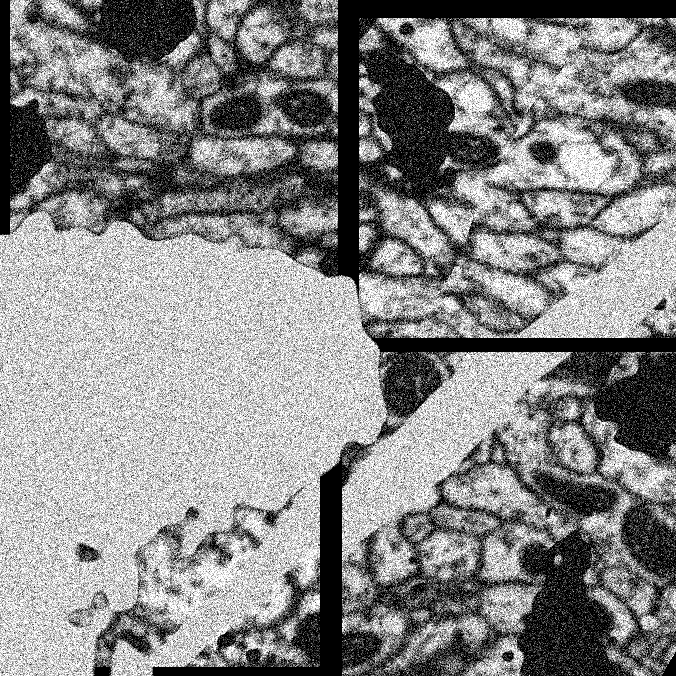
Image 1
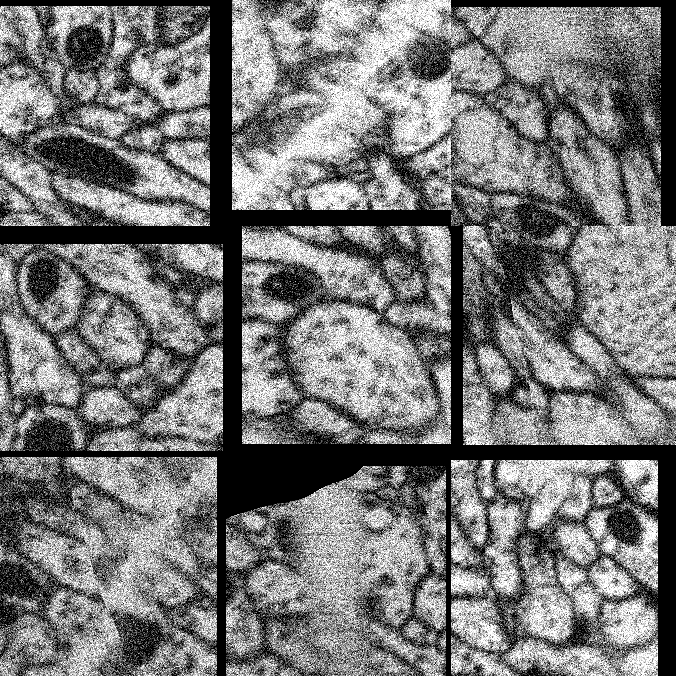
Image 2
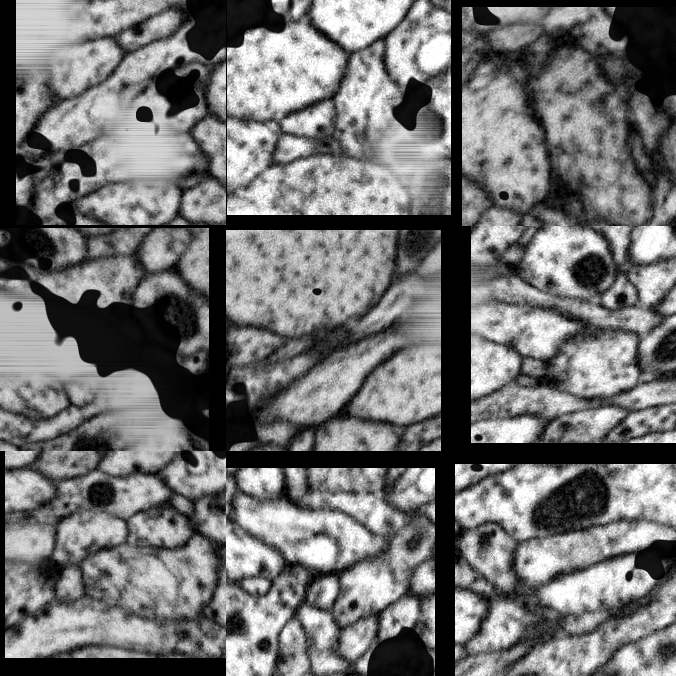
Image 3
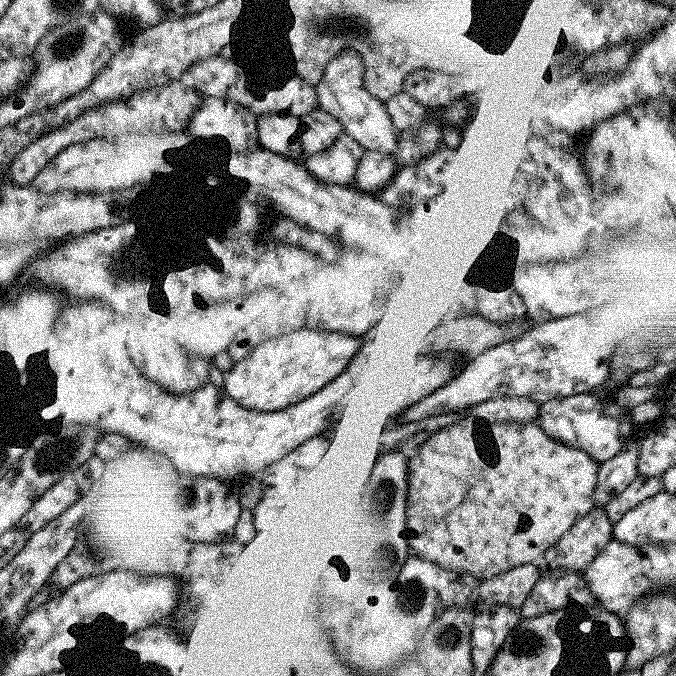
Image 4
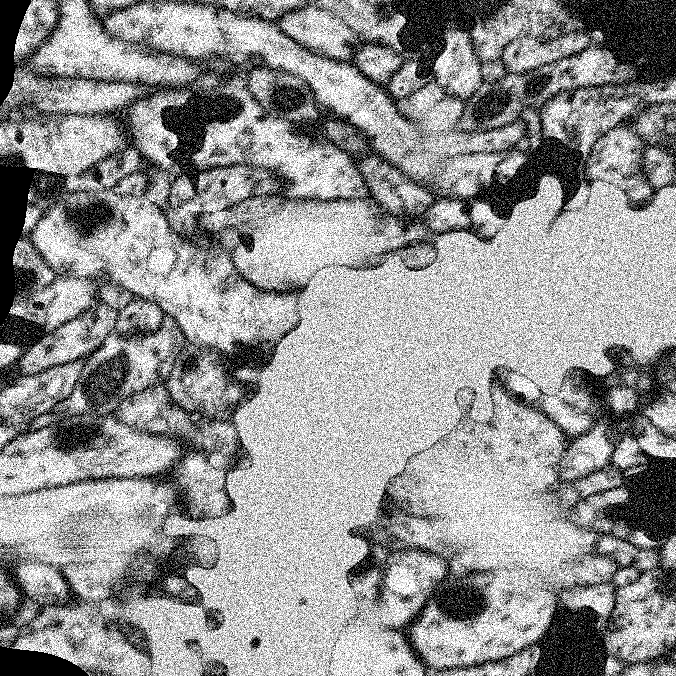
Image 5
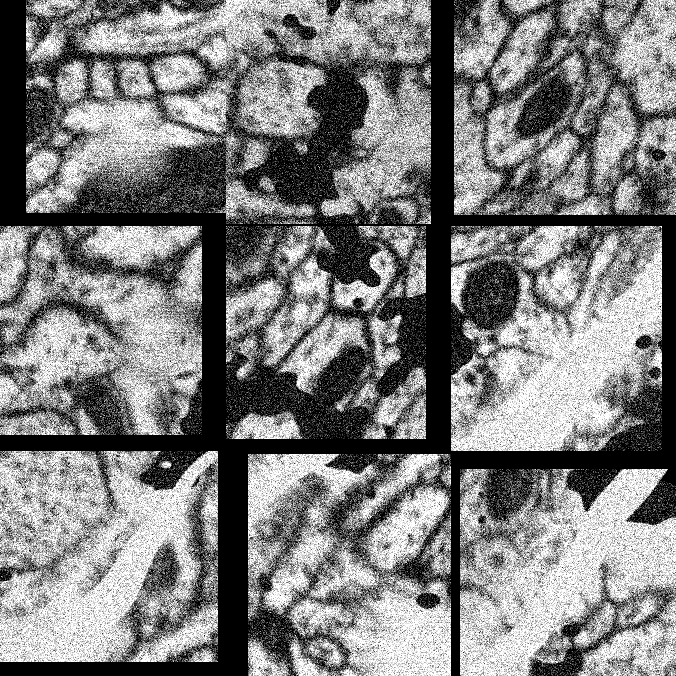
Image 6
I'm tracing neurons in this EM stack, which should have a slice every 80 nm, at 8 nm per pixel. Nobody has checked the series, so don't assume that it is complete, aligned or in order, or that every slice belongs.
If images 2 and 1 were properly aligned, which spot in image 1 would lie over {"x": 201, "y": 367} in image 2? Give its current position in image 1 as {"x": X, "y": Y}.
{"x": 370, "y": 577}

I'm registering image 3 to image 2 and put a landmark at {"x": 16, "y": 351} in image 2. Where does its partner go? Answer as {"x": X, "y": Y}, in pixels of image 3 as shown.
{"x": 75, "y": 291}

